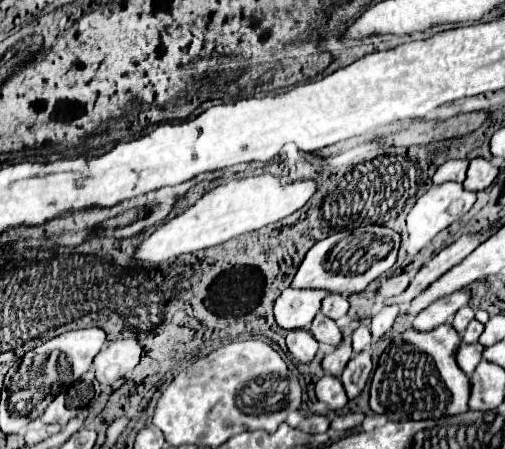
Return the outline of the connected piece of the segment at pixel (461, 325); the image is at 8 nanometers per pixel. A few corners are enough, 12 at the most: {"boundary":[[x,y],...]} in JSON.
{"boundary":[[467,305],[455,313],[453,327],[463,335],[473,321],[475,311]]}

